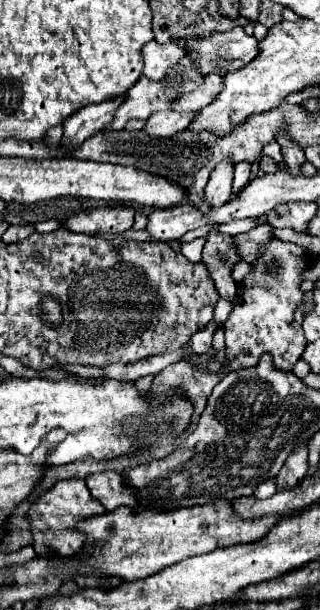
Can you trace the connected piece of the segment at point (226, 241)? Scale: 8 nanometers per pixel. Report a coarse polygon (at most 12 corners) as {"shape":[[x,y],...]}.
{"shape":[[217,231],[205,237],[201,261],[219,297],[233,301],[231,273],[237,255],[233,235]]}

